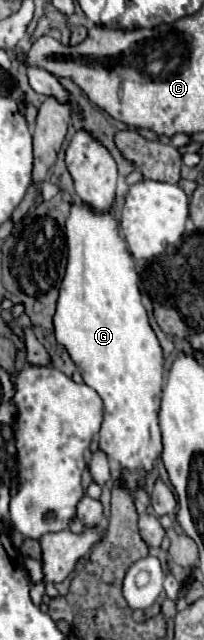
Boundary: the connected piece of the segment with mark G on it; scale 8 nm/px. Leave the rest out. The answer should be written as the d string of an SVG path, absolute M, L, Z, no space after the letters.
M87 204L71 208L67 218L67 242L69 260L67 272L61 282L59 302L55 312L55 336L83 370L83 382L99 392L105 404L105 420L99 432L99 448L129 470L151 470L161 454L159 432L159 402L163 386L163 352L155 332L149 326L147 312L141 304L137 274L133 270L133 258L125 248L117 232L117 220L113 212L97 214Z

